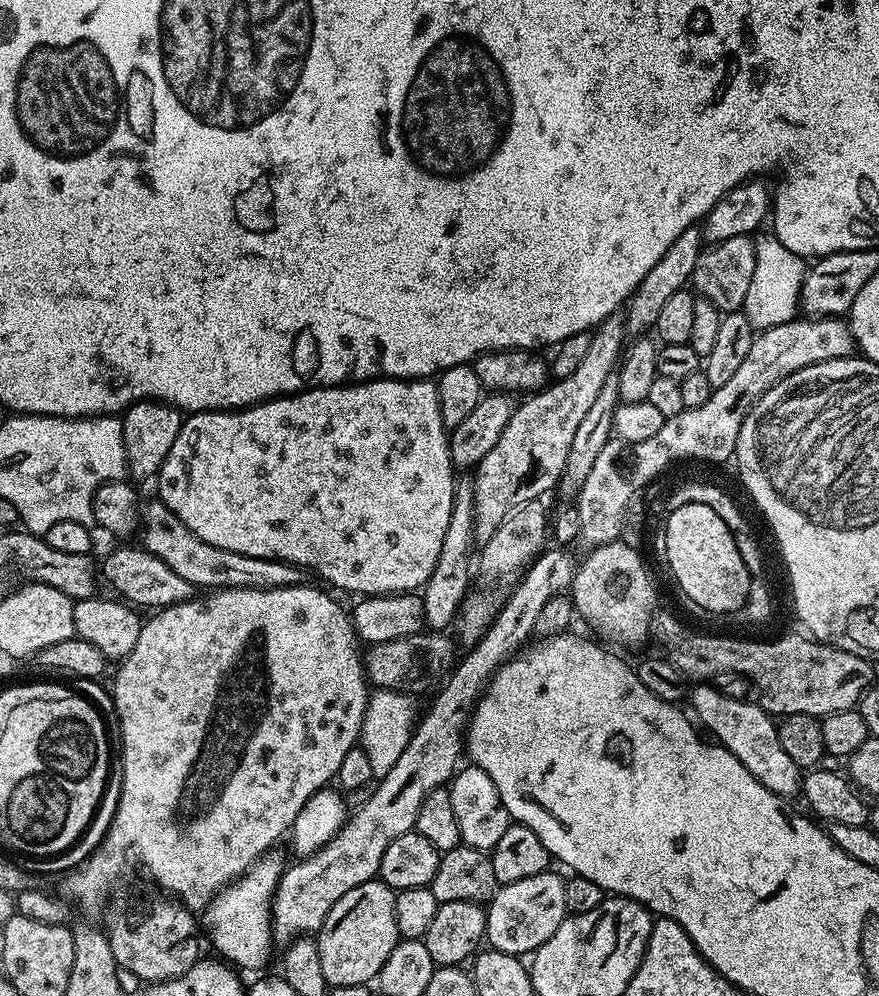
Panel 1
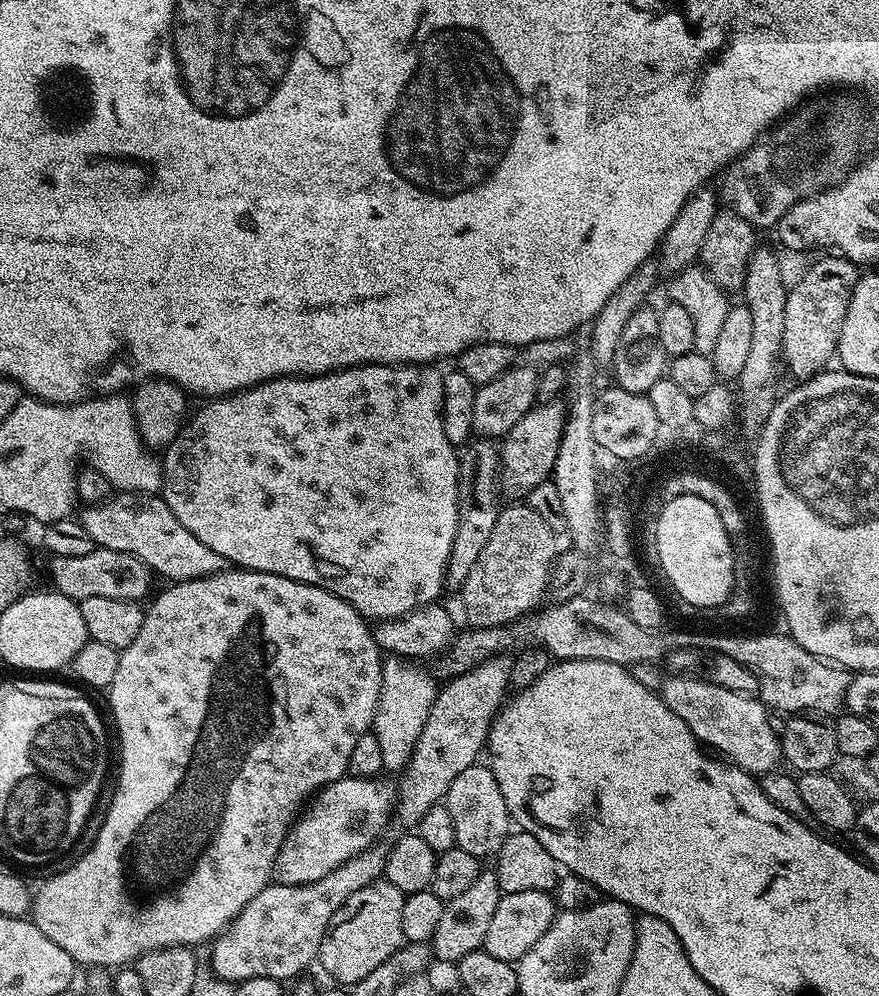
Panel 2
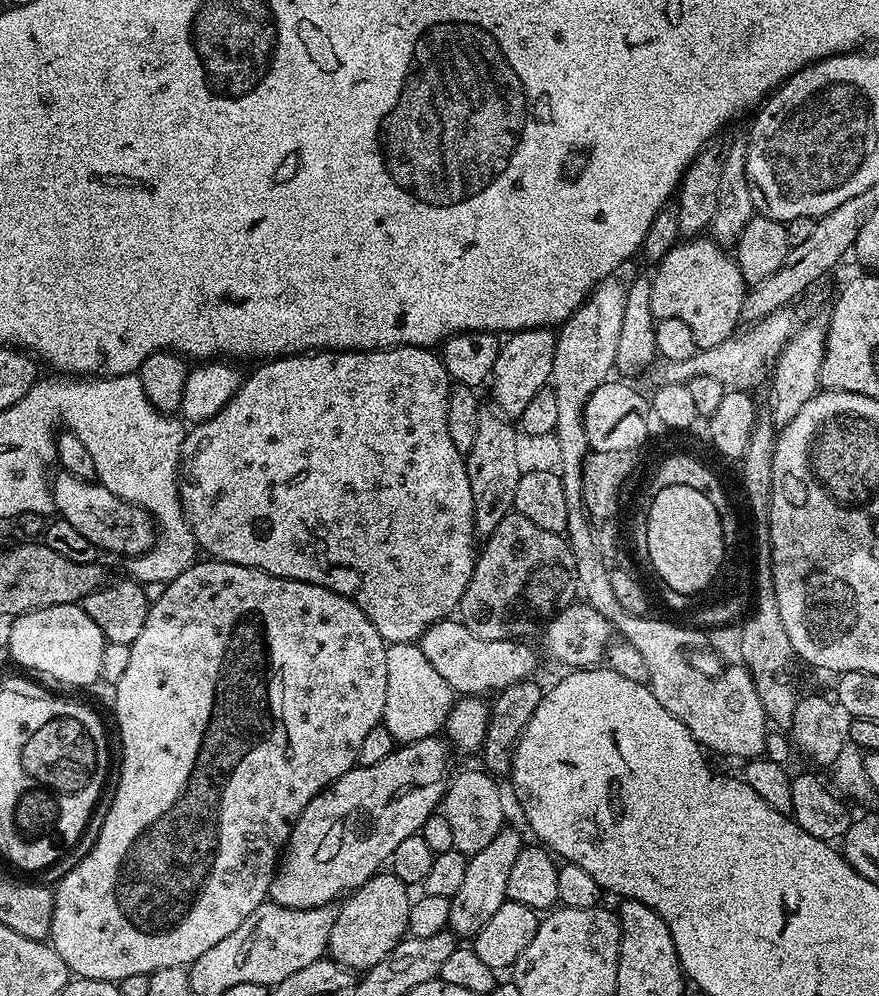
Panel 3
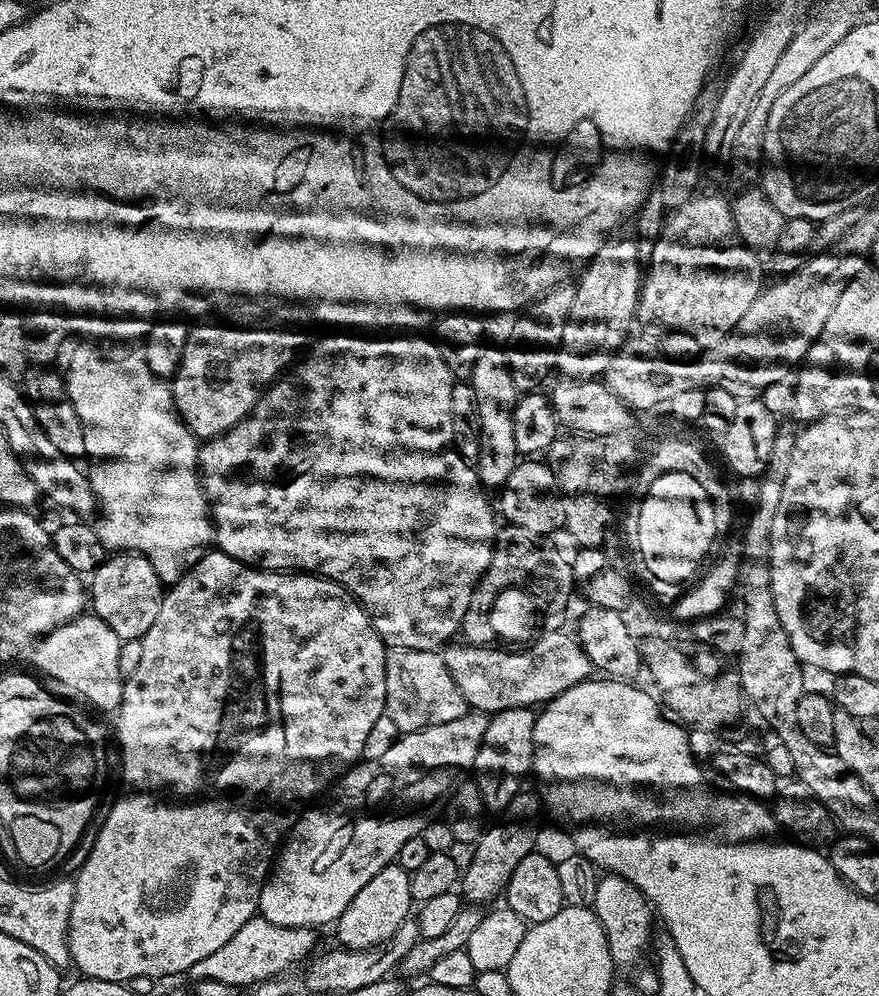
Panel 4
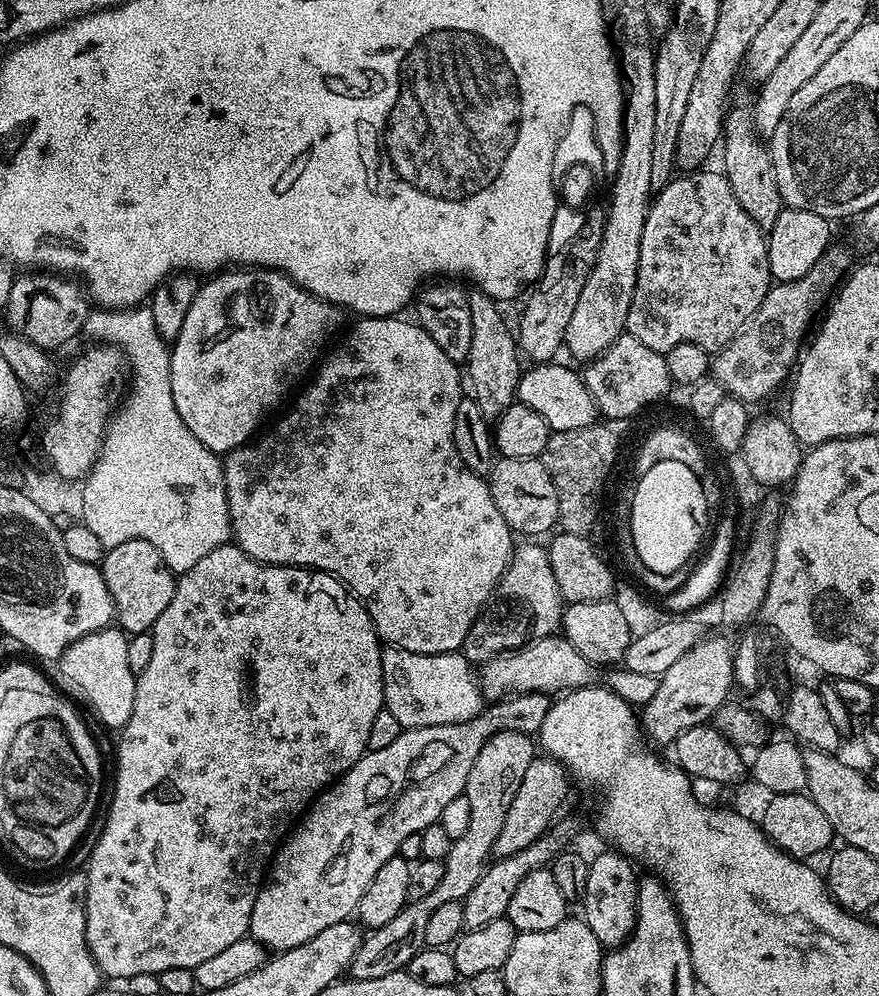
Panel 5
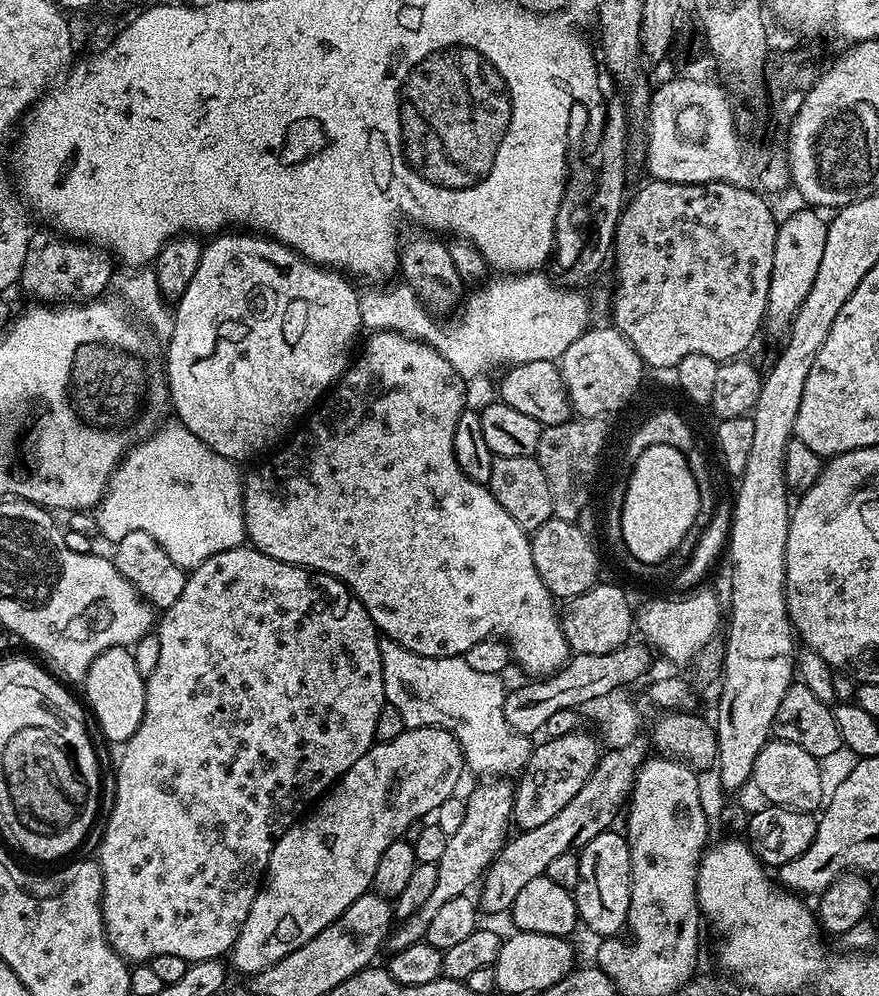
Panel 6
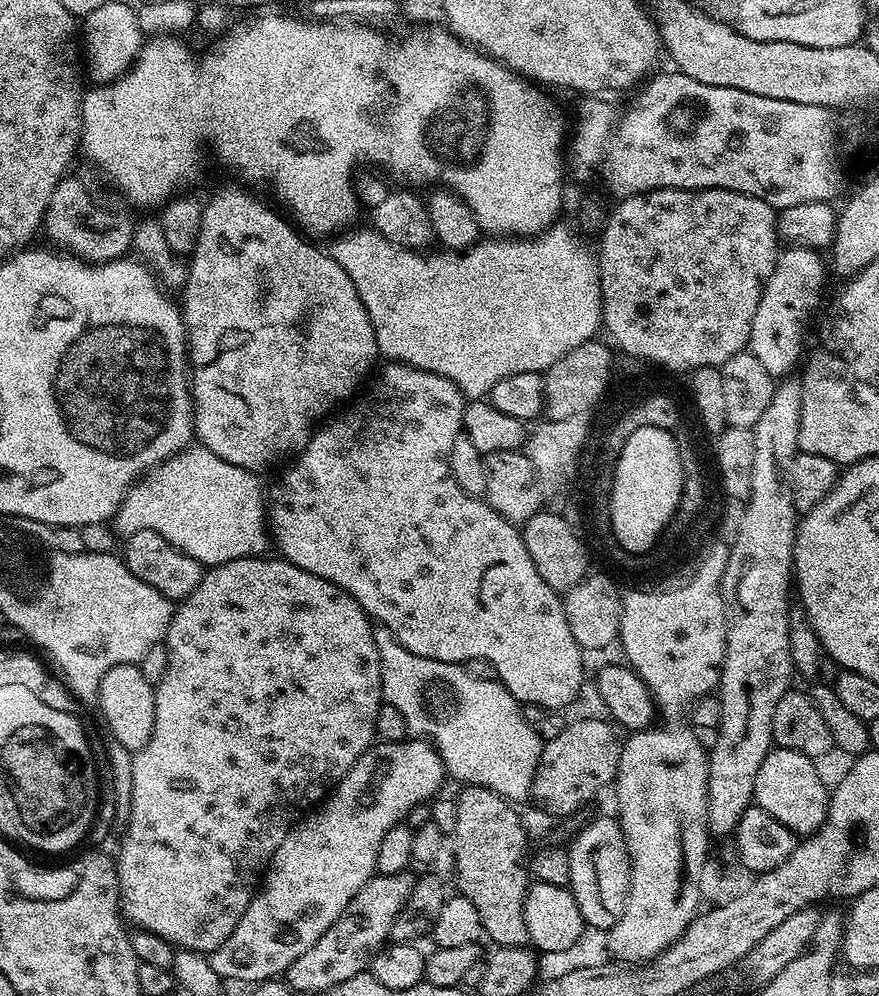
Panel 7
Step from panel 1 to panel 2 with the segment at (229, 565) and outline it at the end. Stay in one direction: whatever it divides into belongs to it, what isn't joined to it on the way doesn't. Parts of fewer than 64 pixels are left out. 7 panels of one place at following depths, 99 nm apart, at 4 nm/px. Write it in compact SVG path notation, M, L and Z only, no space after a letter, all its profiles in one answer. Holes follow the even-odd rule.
M120 492L100 504L85 507L83 511L78 519L86 534L90 534L95 547L130 554L157 577L165 576L165 581L206 578L225 571L226 561L222 554L217 554L199 538L194 538L194 534L190 534L190 530L186 530L186 526L174 518L174 510L170 510L163 495Z

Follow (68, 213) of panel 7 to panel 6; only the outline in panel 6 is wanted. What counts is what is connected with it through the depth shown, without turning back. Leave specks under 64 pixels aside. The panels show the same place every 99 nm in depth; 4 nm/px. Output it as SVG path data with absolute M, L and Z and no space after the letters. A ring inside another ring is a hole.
M55 230L43 231L33 231L30 238L26 262L22 262L19 291L33 296L36 299L33 301L47 302L52 306L103 297L112 280L112 253L91 242L73 240Z

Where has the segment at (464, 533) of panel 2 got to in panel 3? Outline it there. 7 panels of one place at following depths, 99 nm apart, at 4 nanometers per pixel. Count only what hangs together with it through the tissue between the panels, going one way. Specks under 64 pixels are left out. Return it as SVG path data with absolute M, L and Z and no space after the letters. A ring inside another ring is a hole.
M485 411L478 422L478 434L474 446L466 454L470 494L474 498L474 526L477 537L487 538L501 525L508 513L513 511L514 490L518 490L521 472L518 470L515 438L517 429L512 428L505 417L495 411Z

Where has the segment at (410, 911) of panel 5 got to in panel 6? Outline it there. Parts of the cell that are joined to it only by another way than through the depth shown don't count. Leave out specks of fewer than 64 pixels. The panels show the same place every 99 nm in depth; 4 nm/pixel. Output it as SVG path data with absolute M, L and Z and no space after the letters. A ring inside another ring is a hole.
M494 778L480 783L469 796L465 797L466 815L462 821L461 828L448 838L446 851L442 858L438 858L435 864L438 870L438 883L430 898L426 898L422 910L418 910L405 920L399 921L391 929L386 941L386 948L389 953L406 950L406 946L414 946L421 943L427 937L430 930L430 922L435 918L437 911L450 898L458 898L469 891L468 887L475 885L483 877L484 873L492 864L492 859L504 849L509 839L510 831L508 826L512 824L512 808L515 789L513 785L502 778Z

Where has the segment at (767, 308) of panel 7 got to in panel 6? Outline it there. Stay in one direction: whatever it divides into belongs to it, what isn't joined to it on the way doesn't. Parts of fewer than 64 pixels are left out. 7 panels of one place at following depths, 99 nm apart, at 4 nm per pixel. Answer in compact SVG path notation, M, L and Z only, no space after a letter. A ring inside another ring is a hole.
M800 206L797 212L781 219L776 226L774 242L774 270L770 274L770 294L768 295L768 314L766 332L772 336L783 337L789 324L802 302L806 302L806 294L810 294L810 286L814 286L814 274L818 274L818 262L822 262L822 246L828 233L825 217L819 211L808 206Z

